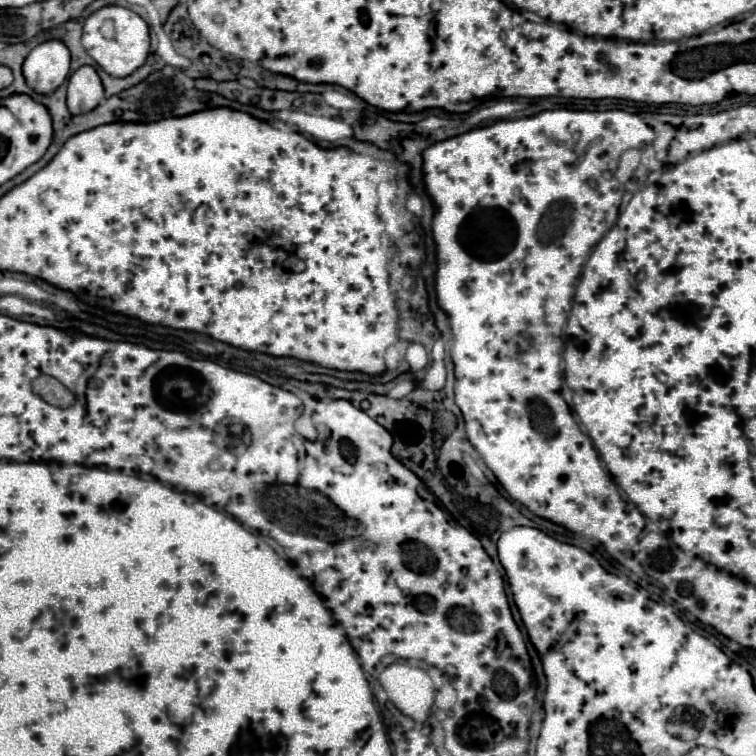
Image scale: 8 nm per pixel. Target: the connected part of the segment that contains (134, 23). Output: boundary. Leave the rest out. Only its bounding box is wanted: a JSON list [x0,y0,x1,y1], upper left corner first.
[82,6,150,78]

